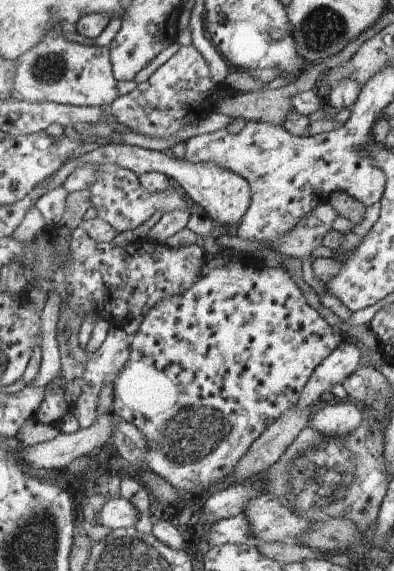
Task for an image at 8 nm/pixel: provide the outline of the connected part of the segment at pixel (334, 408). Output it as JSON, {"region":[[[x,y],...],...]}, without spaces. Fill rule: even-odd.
{"region":[[[350,399],[335,404],[323,404],[313,414],[310,426],[318,428],[322,435],[342,438],[363,425],[362,411],[363,408]]]}

